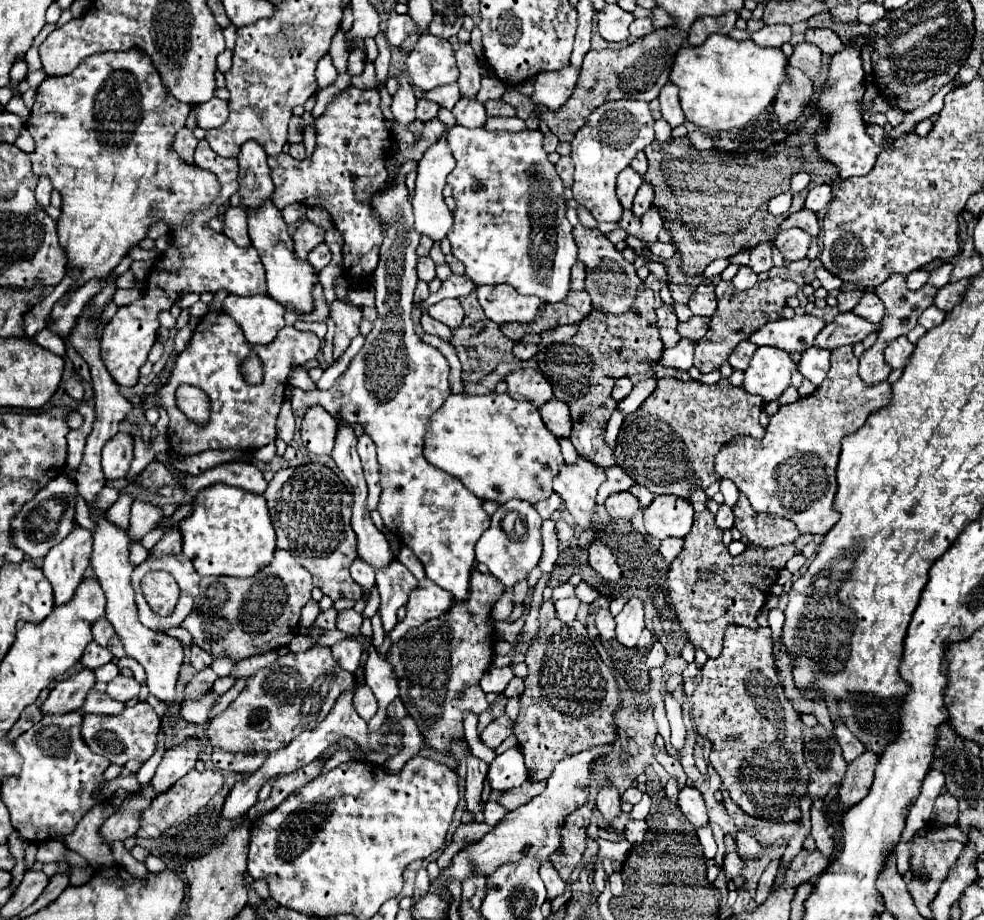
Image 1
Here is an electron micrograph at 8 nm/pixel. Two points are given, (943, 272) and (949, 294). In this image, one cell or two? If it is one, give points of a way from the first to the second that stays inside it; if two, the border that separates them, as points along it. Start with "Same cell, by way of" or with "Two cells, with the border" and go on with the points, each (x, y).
Two cells, with the border (937, 290), (941, 289), (942, 287), (944, 287), (944, 285), (947, 285), (950, 282)

